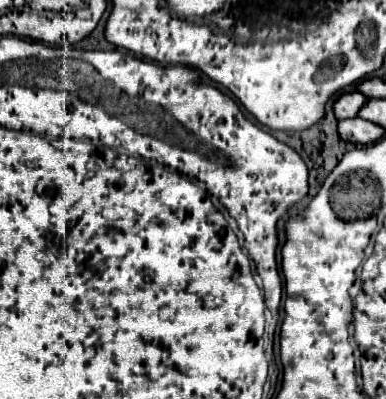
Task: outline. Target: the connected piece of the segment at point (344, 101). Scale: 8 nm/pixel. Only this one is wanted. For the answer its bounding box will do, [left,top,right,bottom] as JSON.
[333,91,367,119]

